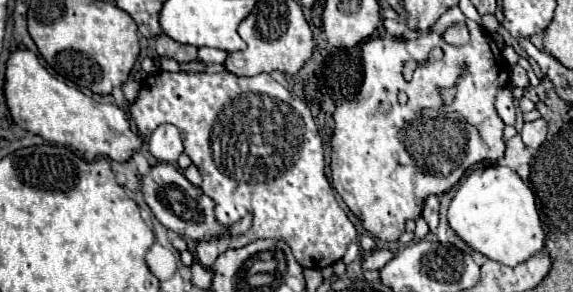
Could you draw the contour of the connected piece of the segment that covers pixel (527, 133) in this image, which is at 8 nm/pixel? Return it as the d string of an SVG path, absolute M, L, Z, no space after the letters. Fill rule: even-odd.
M535 120L535 122L525 122L523 124L523 130L519 132L521 138L523 138L523 144L529 146L529 148L539 148L545 140L545 134L547 134L547 124L545 120Z

